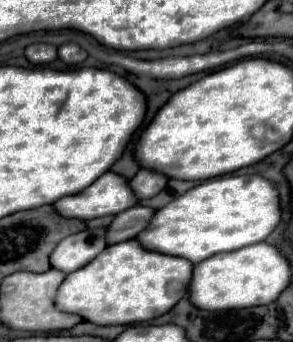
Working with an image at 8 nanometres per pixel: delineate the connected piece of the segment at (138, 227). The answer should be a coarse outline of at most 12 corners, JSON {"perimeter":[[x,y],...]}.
{"perimeter":[[136,205],[110,223],[110,245],[134,239],[156,211]]}

